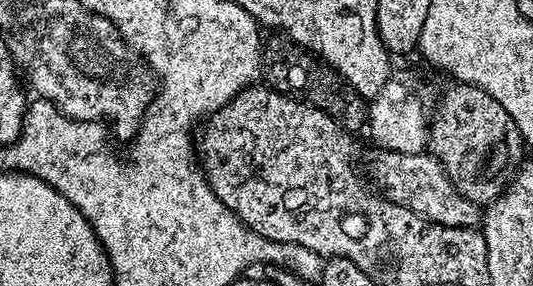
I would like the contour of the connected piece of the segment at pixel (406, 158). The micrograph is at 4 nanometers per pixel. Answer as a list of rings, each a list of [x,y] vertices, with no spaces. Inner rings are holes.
[[[398,152],[376,153],[373,165],[368,175],[373,175],[372,183],[383,190],[385,199],[402,204],[407,210],[421,217],[433,226],[442,228],[477,228],[482,223],[482,209],[475,202],[463,198],[459,190],[447,178],[443,166],[433,156],[420,152],[419,154],[399,154]]]

